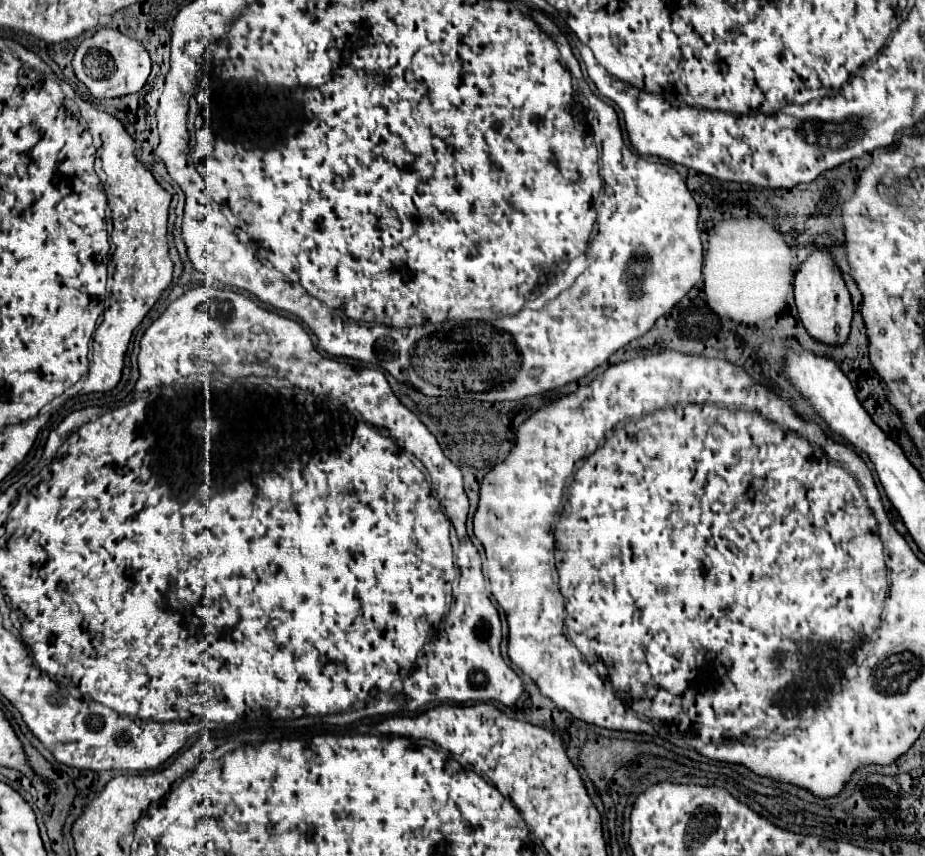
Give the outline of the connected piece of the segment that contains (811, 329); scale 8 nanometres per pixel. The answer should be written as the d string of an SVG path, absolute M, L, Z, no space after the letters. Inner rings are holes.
M817 248L807 258L807 262L801 264L795 276L795 302L803 326L815 340L827 346L843 346L847 342L851 318L853 318L853 306L851 306L851 296L841 278L841 272L833 262L829 250Z

